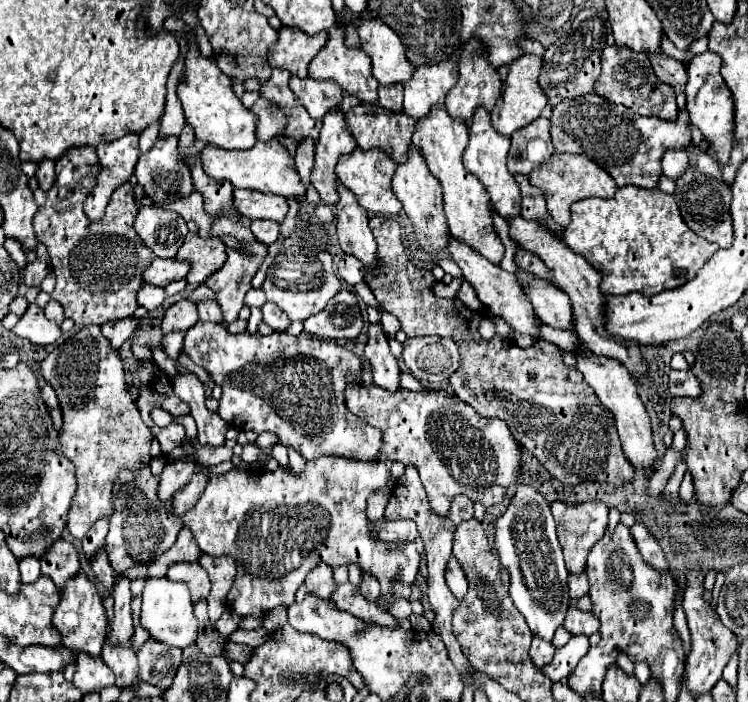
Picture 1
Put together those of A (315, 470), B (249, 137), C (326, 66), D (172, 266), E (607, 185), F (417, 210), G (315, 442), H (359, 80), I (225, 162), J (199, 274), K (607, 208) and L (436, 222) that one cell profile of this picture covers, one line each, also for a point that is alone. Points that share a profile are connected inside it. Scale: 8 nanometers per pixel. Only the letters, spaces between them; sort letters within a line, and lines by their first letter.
A
B
C H
D
E
F L
G
I
J
K

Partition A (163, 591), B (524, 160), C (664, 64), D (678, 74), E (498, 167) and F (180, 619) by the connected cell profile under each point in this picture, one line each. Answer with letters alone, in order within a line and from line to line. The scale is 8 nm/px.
A F
B
C D
E

